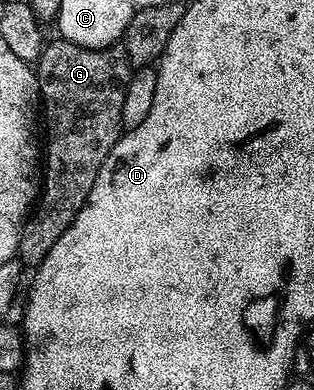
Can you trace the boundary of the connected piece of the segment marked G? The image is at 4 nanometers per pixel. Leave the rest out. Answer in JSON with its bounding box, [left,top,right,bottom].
[17,41,131,268]

